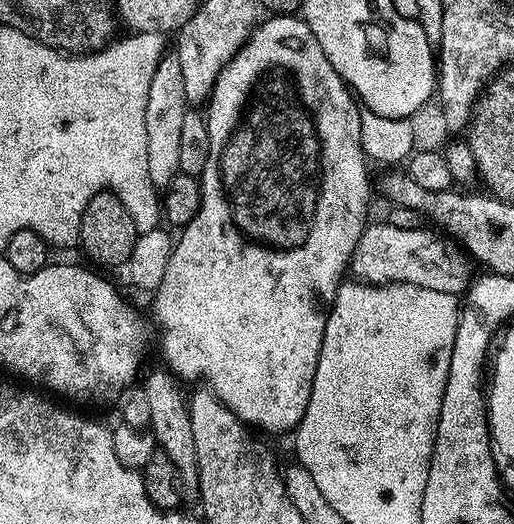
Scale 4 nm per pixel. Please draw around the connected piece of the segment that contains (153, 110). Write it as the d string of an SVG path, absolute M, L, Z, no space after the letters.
M169 51L157 64L155 75L151 75L151 91L147 91L147 171L151 171L153 185L164 187L179 172L179 134L186 111L183 71L176 52Z

